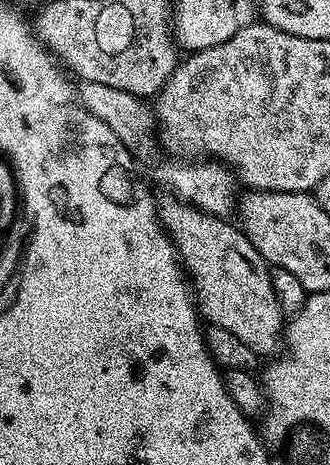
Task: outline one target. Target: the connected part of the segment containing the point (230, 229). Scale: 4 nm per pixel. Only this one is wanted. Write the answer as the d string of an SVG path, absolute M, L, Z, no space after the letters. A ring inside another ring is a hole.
M164 196L158 202L160 223L172 239L176 257L190 279L194 301L199 313L211 325L234 332L254 352L261 356L275 355L282 346L282 331L286 326L286 315L274 296L272 272L264 257L250 244L239 225L203 214L188 202L181 202L175 196Z

